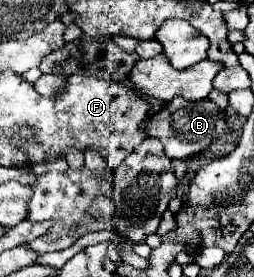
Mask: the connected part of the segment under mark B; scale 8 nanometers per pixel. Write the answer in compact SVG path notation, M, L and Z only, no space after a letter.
M174 98L172 102L164 104L164 108L158 114L154 114L154 118L146 122L146 134L162 140L166 156L170 160L184 160L206 152L214 142L228 142L232 136L232 128L226 112L222 112L214 102L204 100L198 104L188 102L184 98Z

